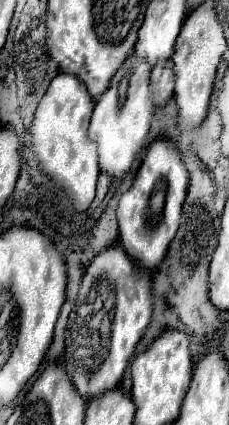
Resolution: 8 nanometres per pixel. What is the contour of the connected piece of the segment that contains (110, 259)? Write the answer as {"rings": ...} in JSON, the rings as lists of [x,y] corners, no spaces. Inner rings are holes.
{"rings":[[[107,248],[101,254],[95,256],[95,260],[89,264],[79,294],[75,302],[75,314],[71,316],[65,332],[65,370],[75,386],[77,392],[85,398],[99,396],[107,390],[113,390],[119,386],[123,372],[135,352],[137,342],[141,340],[149,320],[151,320],[151,310],[153,310],[153,296],[151,296],[151,278],[143,268],[137,268],[133,260],[129,260],[129,254],[119,248]]]}

